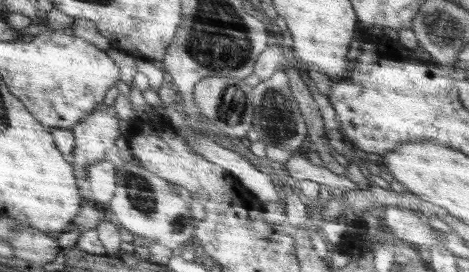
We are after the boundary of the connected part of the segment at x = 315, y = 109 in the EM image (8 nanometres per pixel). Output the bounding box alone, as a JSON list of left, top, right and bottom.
[284,62,347,175]

